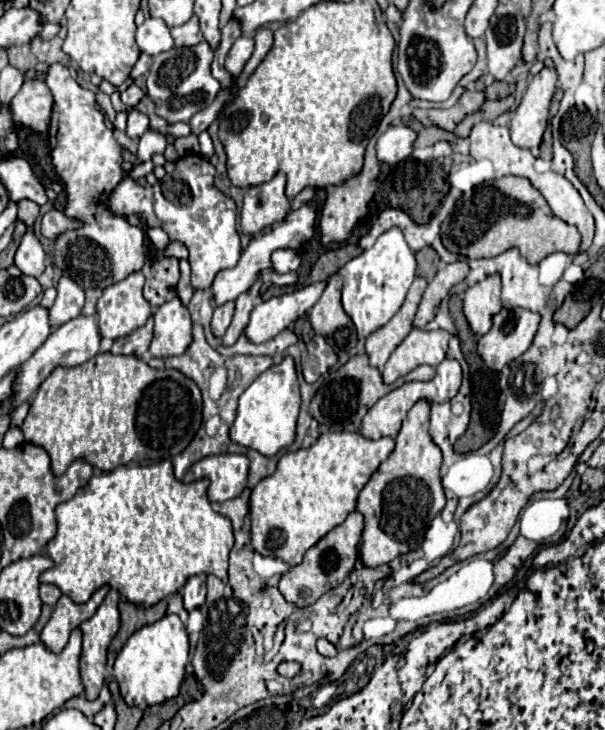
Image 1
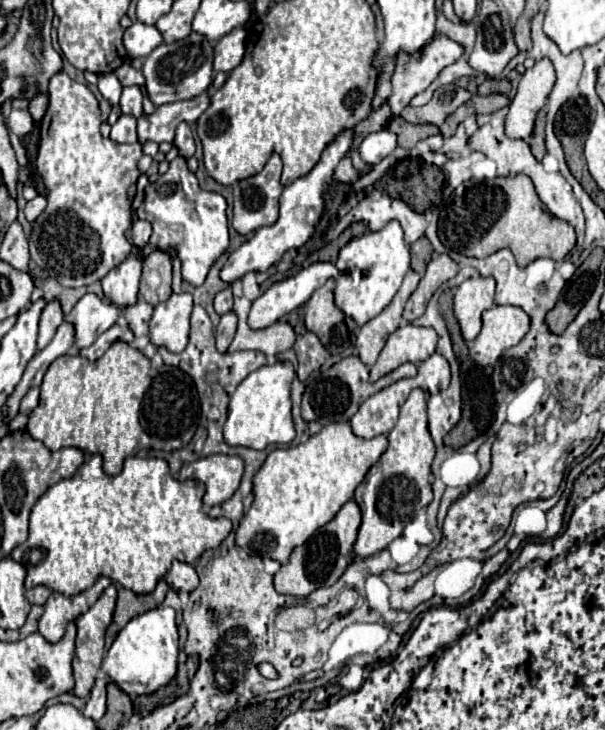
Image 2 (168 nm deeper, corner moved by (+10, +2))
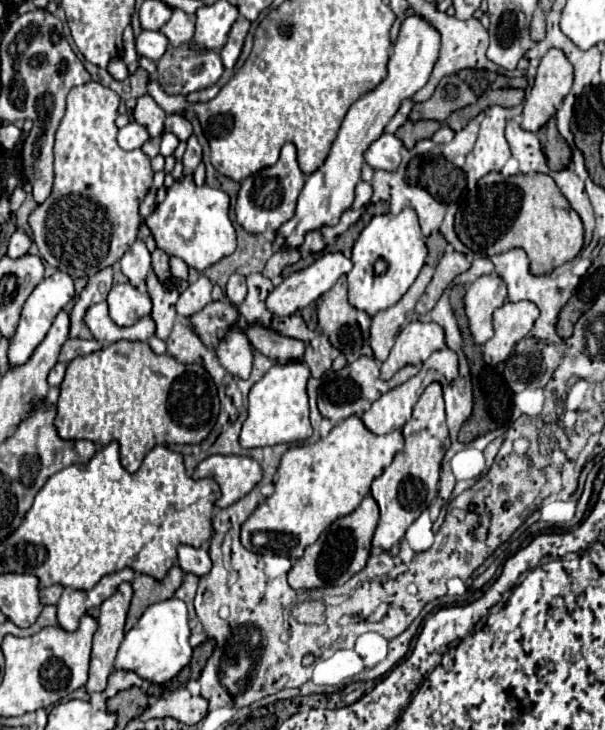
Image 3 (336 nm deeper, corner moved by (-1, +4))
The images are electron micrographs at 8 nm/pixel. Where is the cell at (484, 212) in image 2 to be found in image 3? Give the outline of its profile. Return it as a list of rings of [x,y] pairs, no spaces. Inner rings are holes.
[[[487,174],[477,182],[477,194],[461,202],[457,216],[461,218],[457,218],[455,222],[455,232],[469,250],[473,250],[475,254],[483,254],[483,256],[495,256],[511,248],[523,248],[525,254],[529,256],[531,272],[537,276],[543,276],[551,268],[573,260],[584,245],[584,227],[579,214],[571,210],[569,202],[559,192],[553,178],[547,174],[517,174],[509,178]]]

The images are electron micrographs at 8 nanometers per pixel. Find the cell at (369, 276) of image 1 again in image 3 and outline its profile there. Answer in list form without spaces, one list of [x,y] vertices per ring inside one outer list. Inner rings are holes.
[[[405,208],[401,214],[391,216],[375,216],[361,236],[357,238],[353,246],[353,270],[347,274],[349,280],[349,300],[351,306],[367,312],[369,316],[375,316],[381,310],[387,310],[395,302],[401,300],[401,296],[409,290],[409,286],[415,282],[421,266],[425,264],[427,248],[419,230],[417,214],[411,208]],[[383,260],[387,264],[385,272],[375,272],[375,262]]]

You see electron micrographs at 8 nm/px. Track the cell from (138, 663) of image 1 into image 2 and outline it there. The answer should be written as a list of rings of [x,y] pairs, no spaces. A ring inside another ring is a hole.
[[[168,606],[152,608],[132,618],[112,642],[110,650],[102,660],[102,670],[126,694],[152,694],[174,678],[179,654],[178,626],[174,618],[176,614]]]

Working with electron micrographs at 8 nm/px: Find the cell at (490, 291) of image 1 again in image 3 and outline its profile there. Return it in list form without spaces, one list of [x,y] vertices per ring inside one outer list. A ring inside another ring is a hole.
[[[497,274],[475,280],[465,294],[465,314],[475,344],[485,344],[493,336],[491,314],[507,300],[507,286]]]

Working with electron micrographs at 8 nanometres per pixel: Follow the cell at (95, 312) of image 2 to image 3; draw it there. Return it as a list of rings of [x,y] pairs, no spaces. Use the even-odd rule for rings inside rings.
[[[117,284],[107,296],[109,316],[117,326],[133,326],[139,318],[151,312],[149,294],[131,284]]]

